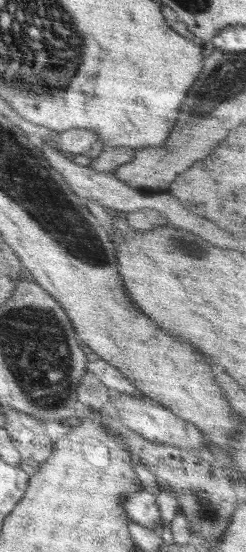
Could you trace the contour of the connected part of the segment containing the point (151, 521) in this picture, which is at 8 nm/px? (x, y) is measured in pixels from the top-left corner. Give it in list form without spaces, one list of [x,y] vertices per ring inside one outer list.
[[[142,490],[136,494],[128,494],[122,500],[122,507],[126,509],[128,517],[136,524],[145,526],[152,532],[160,535],[162,531],[161,512],[155,496]]]

